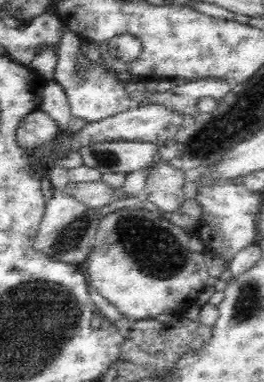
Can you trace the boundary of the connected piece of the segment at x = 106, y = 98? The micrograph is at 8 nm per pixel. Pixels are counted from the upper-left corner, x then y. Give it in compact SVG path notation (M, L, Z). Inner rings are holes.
M67 29L63 42L58 46L58 61L53 74L49 77L50 82L59 83L61 89L65 91L72 114L96 121L116 115L131 107L126 83L115 76L115 70L111 72L109 67L105 68L103 64L82 54L79 44L74 32Z

